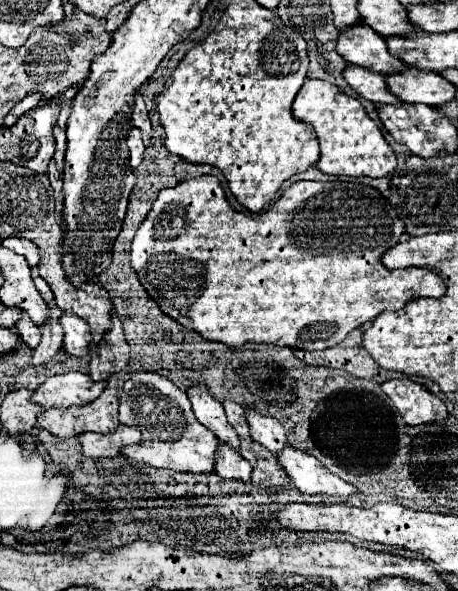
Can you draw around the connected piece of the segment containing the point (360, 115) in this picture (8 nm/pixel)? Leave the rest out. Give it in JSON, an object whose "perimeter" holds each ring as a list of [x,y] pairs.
{"perimeter":[[[307,79],[293,101],[293,115],[299,121],[311,123],[315,127],[321,145],[321,157],[317,161],[317,169],[321,169],[323,173],[355,175],[355,177],[361,175],[385,177],[395,169],[397,165],[395,151],[383,139],[379,127],[367,115],[365,107],[357,99],[345,95],[339,87],[327,81]]]}

